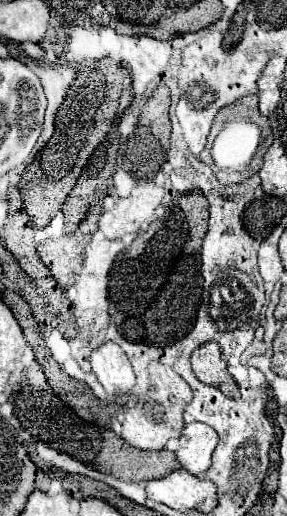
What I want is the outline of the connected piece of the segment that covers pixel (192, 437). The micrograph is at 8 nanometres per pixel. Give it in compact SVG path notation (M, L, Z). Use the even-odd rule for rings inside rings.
M202 422L184 424L176 458L184 470L188 470L194 476L200 476L210 466L210 456L216 448L216 442L218 434L212 426Z

